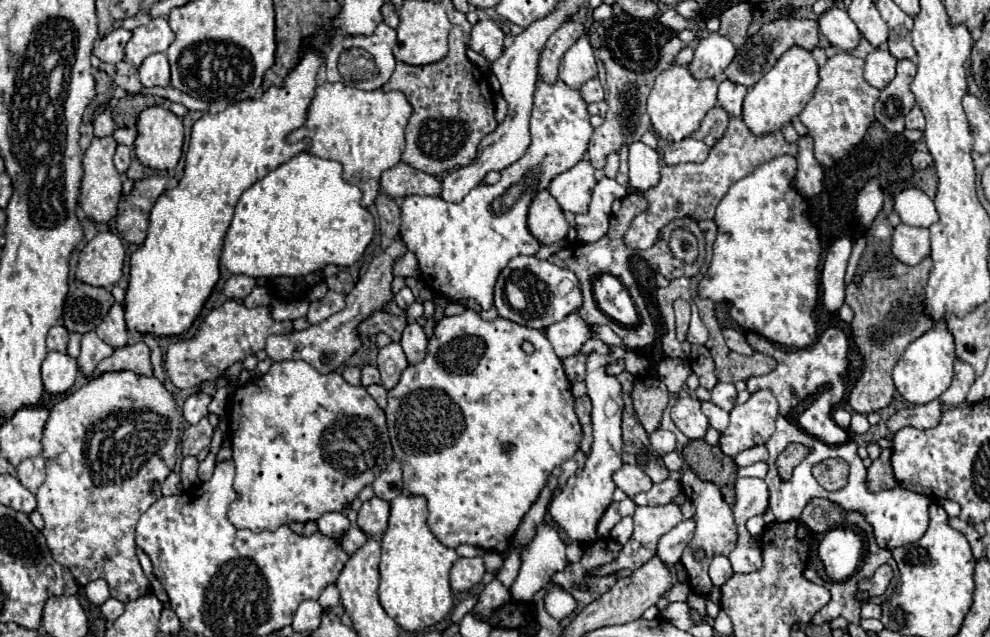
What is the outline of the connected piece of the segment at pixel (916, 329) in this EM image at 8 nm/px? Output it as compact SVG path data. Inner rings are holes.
M894 257L886 261L892 265L890 271L866 273L862 277L860 287L856 287L854 283L846 287L846 299L844 299L854 311L854 319L850 323L852 339L864 357L864 373L852 387L848 395L848 403L856 413L862 415L890 405L896 391L890 373L896 361L900 359L908 343L912 343L924 331L934 327L932 319L928 319L922 311L922 297L924 297L924 287L928 283L928 269L932 261L926 259L922 265L914 265L914 267L908 267L896 261ZM906 297L910 297L910 301L906 301Z

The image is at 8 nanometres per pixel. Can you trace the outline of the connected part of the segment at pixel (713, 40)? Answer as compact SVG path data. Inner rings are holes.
M710 33L702 39L694 51L694 59L690 63L690 71L696 79L718 79L728 63L734 59L736 49L730 45L730 39Z

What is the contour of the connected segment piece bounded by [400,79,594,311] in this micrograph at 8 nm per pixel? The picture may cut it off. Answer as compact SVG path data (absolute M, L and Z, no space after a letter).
M538 79L536 93L534 93L534 109L530 119L530 135L532 143L528 151L520 157L520 161L512 163L512 167L506 167L500 171L500 181L496 185L478 185L474 187L460 203L448 203L440 197L410 195L402 201L402 225L400 235L408 247L418 257L422 279L428 283L428 287L436 293L450 295L454 299L470 297L480 303L480 307L486 311L492 307L492 291L496 277L506 267L506 263L516 255L536 255L540 249L540 241L530 233L528 229L528 207L538 191L548 189L550 181L572 169L588 151L588 143L592 137L594 127L590 125L588 115L588 103L584 103L578 89L568 87L564 81L556 83L544 83Z

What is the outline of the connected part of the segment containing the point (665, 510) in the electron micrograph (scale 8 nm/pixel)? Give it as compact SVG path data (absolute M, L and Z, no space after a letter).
M674 503L660 507L636 507L632 539L622 547L618 559L598 569L598 575L608 575L616 569L638 569L656 555L658 539L682 521L680 507Z

